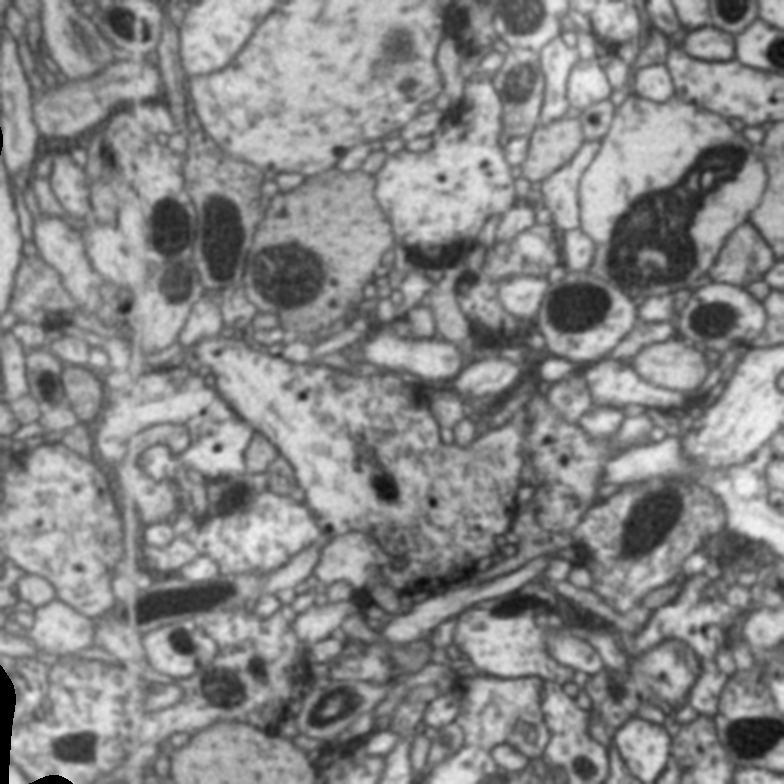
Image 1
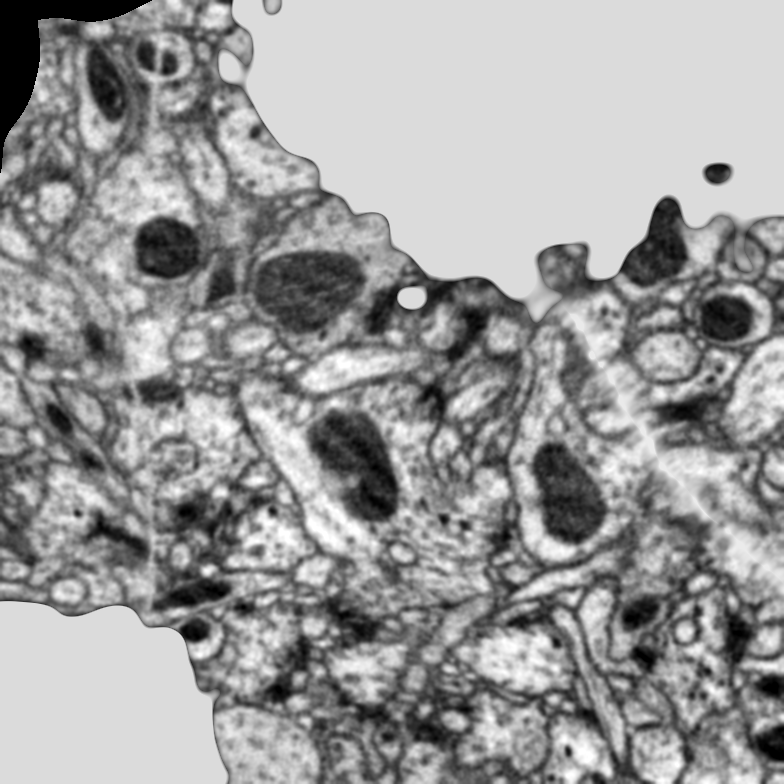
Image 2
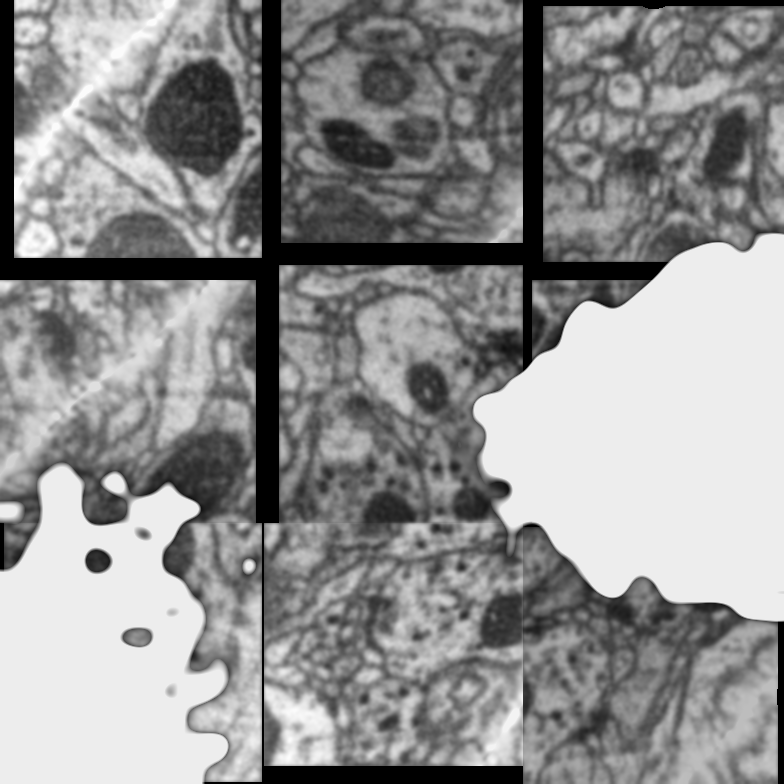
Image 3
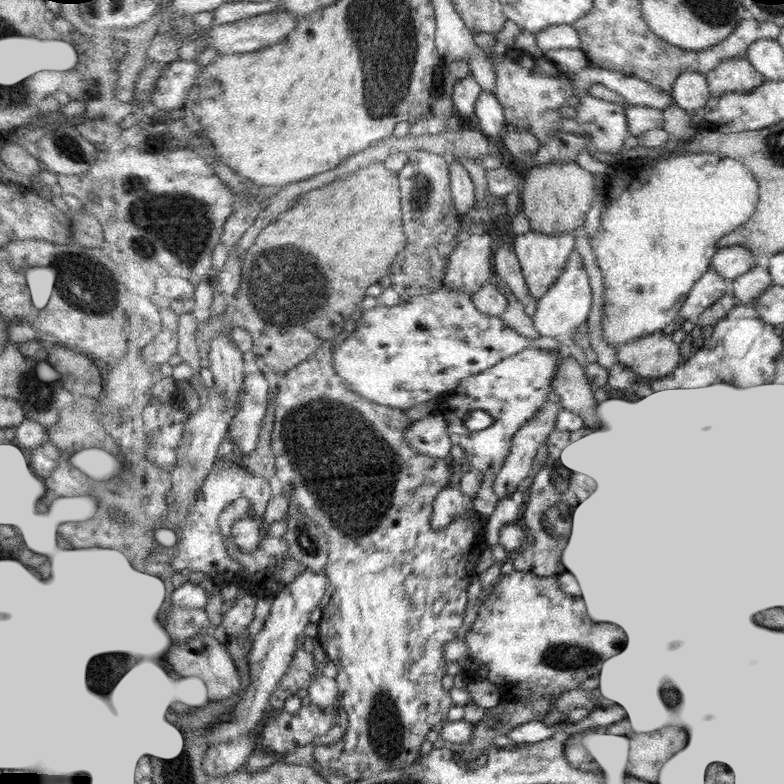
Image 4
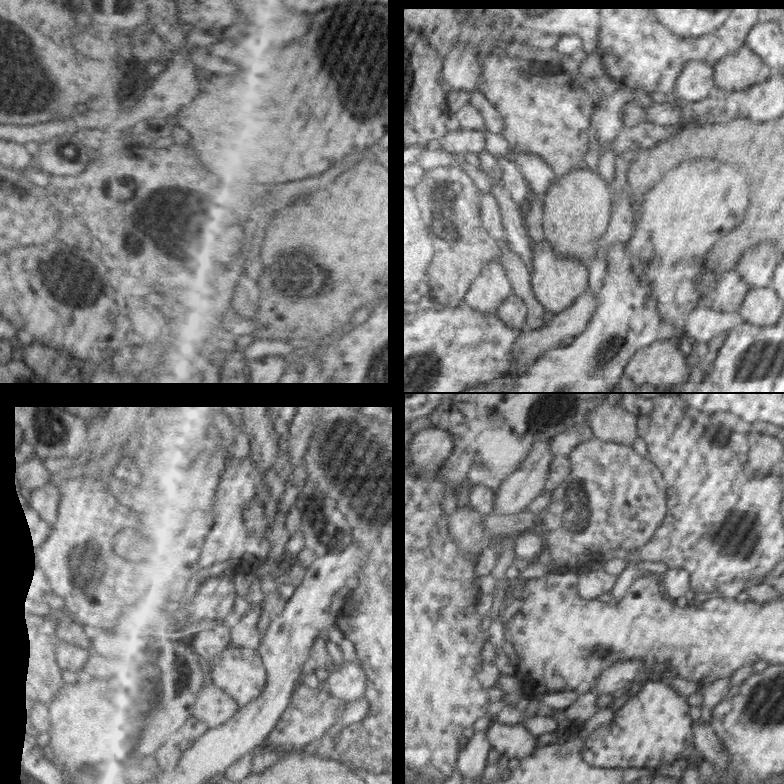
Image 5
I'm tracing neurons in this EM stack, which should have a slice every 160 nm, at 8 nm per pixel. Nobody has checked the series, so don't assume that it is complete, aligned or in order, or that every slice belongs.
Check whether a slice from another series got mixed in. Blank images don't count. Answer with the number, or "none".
3

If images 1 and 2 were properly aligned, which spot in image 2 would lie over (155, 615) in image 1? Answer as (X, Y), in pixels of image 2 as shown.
(169, 606)

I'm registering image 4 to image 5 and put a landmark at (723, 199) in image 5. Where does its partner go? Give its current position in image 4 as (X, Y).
(721, 197)

